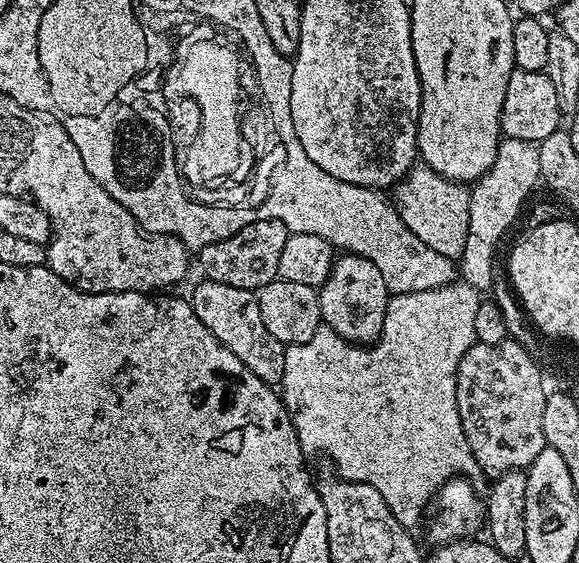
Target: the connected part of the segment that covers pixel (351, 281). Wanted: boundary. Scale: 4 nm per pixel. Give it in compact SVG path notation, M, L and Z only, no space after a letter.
M343 254L336 259L331 276L318 289L322 323L352 344L370 346L383 335L389 293L381 270L369 258Z

